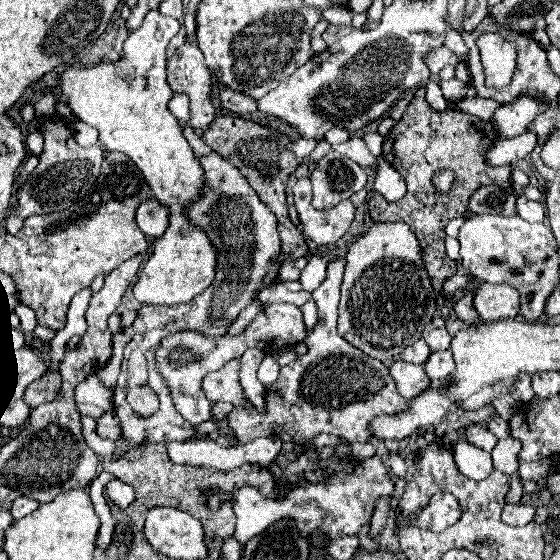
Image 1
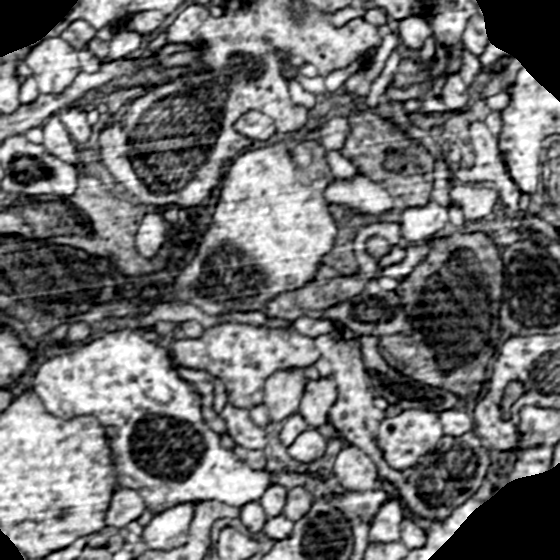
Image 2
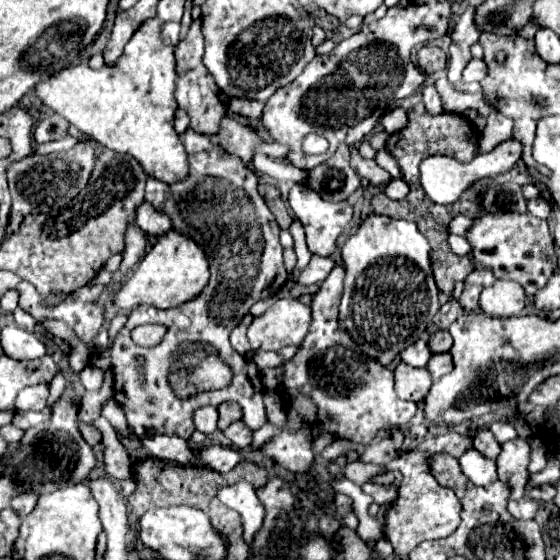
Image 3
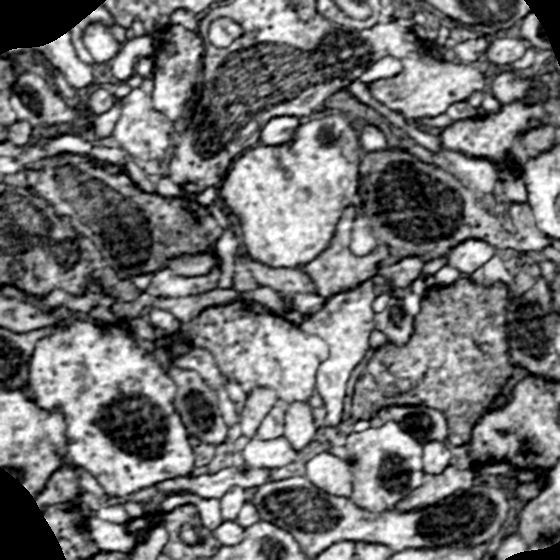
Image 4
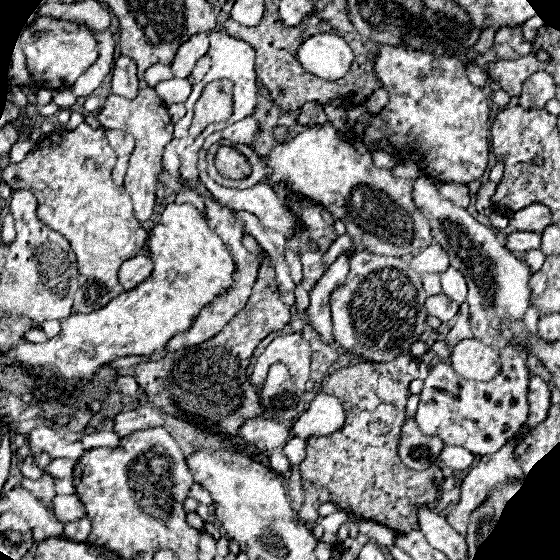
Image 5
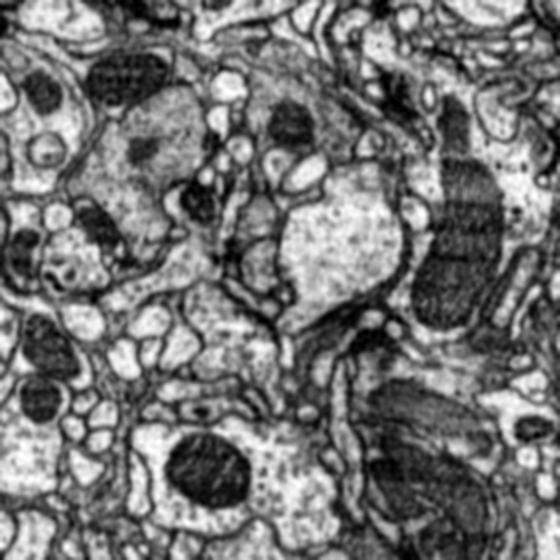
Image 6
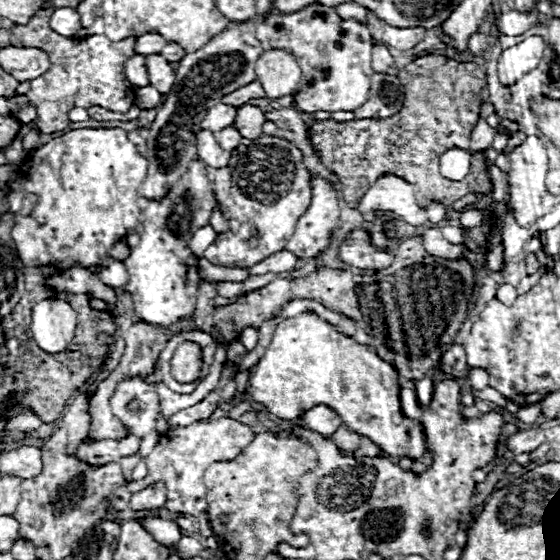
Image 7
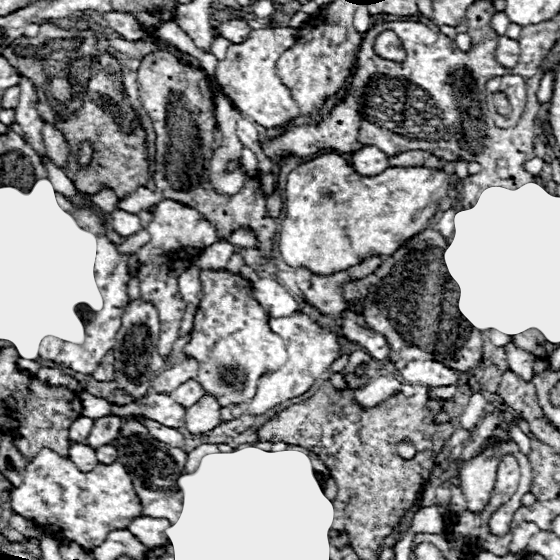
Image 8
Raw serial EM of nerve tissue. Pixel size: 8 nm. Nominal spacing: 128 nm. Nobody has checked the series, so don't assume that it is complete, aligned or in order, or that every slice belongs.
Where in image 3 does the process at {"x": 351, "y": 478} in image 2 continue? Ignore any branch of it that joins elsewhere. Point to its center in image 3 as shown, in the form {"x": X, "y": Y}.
{"x": 504, "y": 298}

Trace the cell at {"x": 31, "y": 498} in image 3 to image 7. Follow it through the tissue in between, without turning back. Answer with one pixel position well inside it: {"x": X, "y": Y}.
{"x": 3, "y": 496}

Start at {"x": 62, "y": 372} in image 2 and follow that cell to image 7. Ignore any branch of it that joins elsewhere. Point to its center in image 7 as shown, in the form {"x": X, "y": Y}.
{"x": 87, "y": 182}

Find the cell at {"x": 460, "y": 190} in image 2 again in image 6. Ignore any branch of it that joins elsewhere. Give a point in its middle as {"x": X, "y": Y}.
{"x": 229, "y": 85}

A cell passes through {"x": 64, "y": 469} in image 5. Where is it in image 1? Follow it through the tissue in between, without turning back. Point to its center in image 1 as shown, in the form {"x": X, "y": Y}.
{"x": 172, "y": 7}

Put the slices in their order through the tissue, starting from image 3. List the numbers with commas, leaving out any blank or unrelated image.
3, 1, 5, 7, 8, 4, 6, 2

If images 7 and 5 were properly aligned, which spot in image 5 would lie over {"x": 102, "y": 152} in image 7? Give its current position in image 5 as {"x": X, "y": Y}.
{"x": 461, "y": 160}

